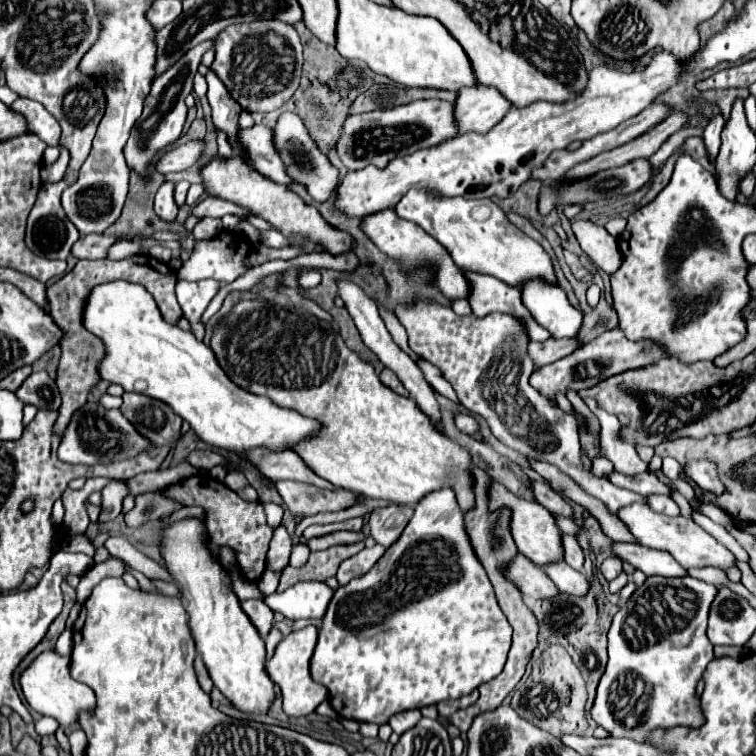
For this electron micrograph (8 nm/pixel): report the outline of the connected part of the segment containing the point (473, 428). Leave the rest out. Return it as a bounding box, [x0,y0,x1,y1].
[456,413,480,435]

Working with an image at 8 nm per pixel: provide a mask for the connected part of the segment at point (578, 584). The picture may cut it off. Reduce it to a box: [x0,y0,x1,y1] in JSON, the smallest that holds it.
[544,561,590,597]

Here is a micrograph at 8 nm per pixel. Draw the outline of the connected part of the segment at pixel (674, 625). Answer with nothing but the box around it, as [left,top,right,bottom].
[592,577,718,741]

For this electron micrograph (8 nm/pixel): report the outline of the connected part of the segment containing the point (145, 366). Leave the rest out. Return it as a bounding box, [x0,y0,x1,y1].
[84,281,322,455]

